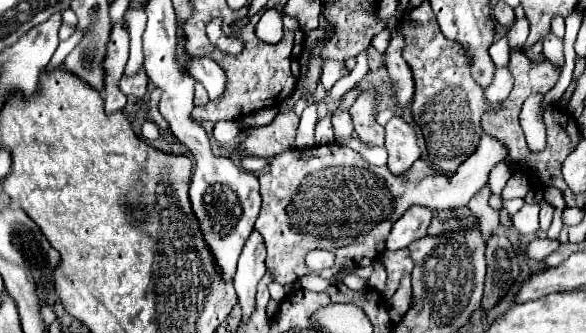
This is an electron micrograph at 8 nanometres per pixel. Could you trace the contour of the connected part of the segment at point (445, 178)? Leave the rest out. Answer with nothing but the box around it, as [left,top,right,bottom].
[255,135,505,285]

